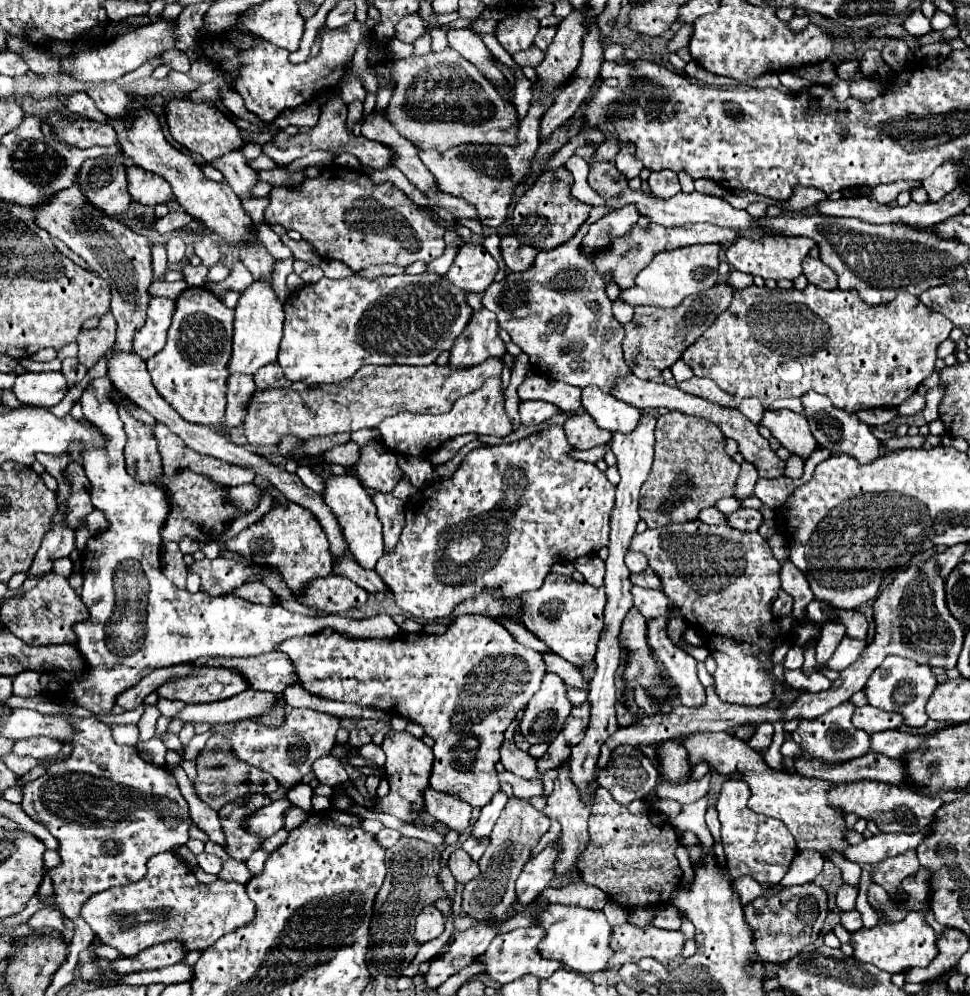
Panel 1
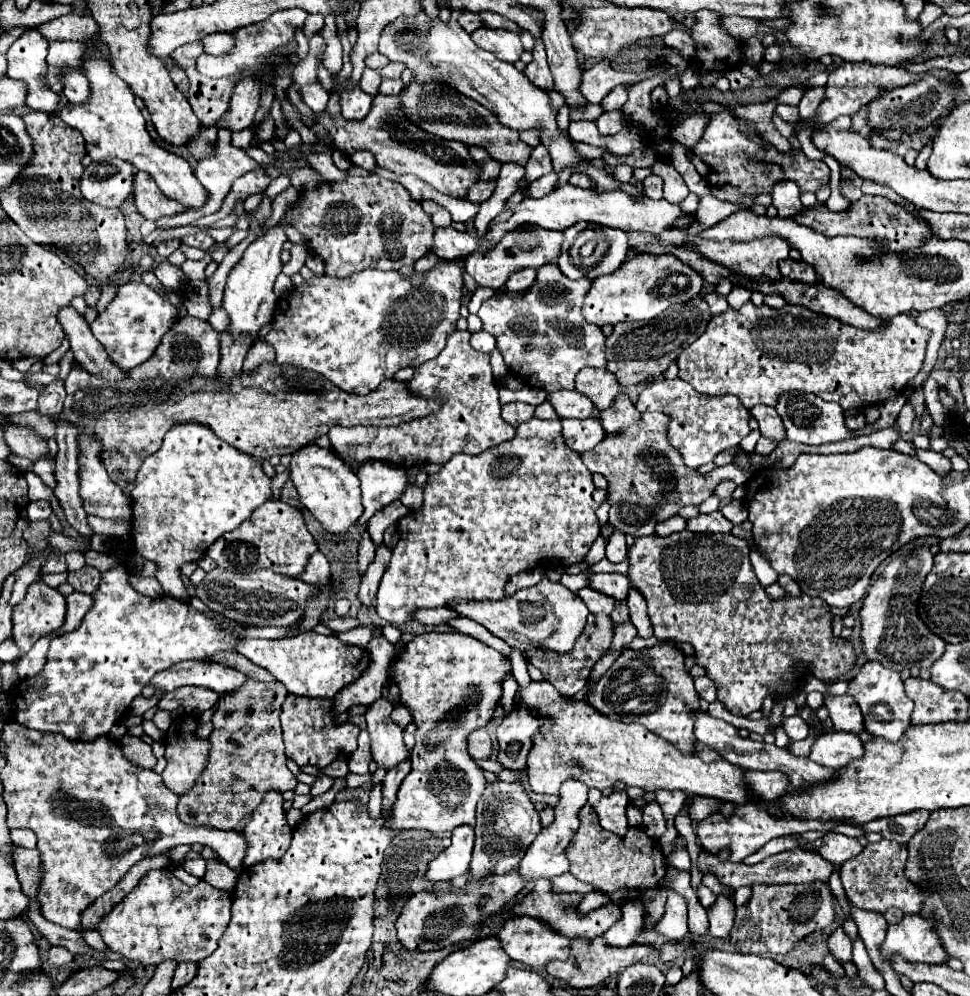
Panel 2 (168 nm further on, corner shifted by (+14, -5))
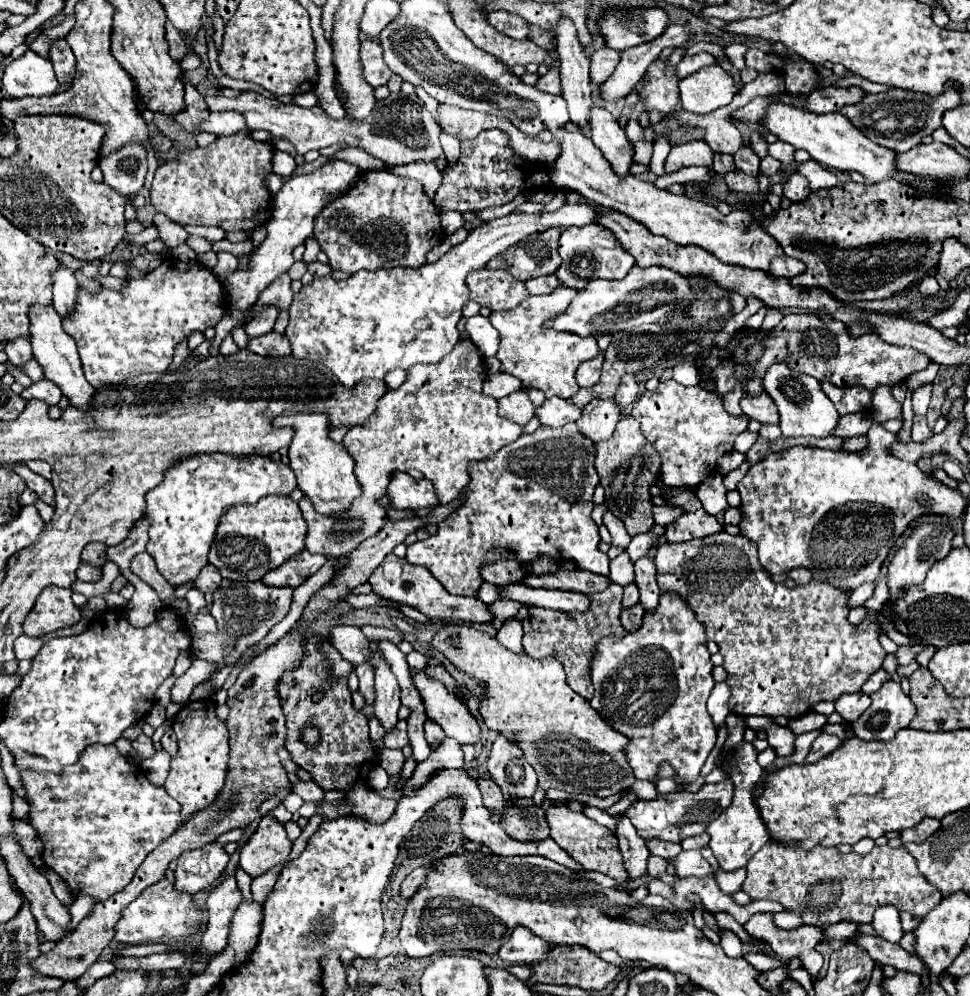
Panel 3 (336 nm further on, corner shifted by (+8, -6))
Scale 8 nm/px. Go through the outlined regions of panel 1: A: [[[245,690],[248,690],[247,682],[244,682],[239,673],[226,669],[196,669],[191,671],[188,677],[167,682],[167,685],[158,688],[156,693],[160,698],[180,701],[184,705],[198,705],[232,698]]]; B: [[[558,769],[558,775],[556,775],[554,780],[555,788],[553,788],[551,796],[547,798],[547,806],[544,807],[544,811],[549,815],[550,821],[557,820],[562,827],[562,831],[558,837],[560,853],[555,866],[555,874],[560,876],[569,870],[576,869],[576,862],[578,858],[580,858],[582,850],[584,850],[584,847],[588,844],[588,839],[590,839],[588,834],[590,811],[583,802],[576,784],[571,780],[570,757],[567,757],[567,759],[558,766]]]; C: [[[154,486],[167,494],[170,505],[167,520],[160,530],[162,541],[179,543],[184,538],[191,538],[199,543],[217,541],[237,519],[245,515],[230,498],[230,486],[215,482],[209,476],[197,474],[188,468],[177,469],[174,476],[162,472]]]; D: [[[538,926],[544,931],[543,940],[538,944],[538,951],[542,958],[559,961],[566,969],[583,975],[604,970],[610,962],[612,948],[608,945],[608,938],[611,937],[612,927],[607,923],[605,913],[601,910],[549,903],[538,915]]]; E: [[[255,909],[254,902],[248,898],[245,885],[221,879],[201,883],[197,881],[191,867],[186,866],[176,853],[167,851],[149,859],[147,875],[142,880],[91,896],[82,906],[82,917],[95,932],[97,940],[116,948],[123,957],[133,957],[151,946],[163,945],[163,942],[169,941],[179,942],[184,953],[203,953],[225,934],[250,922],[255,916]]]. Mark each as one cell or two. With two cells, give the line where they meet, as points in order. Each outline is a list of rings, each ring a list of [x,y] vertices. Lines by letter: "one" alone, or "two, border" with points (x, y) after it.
A: one
B: one
C: one
D: one
E: one

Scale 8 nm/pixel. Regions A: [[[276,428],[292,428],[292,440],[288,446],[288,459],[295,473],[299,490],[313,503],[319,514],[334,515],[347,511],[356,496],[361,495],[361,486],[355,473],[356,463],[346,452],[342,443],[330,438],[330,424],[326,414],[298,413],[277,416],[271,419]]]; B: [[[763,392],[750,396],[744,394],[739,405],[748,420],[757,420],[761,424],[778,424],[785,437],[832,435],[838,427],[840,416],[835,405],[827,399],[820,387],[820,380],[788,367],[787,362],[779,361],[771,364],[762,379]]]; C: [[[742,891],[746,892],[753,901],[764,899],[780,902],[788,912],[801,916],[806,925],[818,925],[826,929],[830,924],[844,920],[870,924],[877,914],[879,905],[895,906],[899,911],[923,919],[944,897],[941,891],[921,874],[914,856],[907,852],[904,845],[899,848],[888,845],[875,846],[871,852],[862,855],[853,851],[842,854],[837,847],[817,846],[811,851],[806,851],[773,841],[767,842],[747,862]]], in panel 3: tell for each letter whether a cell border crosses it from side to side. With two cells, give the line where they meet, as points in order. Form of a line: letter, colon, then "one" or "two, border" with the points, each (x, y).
A: one
B: two, border (764, 391), (776, 407), (778, 423)
C: one

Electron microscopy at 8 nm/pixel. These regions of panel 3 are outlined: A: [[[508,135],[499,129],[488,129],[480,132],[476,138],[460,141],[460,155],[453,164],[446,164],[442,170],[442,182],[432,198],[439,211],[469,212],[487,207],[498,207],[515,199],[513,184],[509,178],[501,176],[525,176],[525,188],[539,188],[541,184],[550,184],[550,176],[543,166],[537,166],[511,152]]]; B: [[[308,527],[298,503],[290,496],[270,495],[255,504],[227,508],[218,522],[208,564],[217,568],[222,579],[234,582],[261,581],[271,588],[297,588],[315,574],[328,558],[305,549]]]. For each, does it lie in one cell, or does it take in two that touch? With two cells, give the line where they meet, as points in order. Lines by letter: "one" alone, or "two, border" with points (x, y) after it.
A: one
B: two, border (304, 549), (268, 571), (260, 580)

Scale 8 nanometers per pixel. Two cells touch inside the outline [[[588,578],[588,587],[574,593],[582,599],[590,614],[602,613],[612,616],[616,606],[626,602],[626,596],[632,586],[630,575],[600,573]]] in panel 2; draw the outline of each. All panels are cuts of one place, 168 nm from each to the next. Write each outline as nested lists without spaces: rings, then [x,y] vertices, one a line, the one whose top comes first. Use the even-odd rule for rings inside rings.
[[[600,573],[591,575],[588,587],[593,590],[601,591],[610,598],[620,600],[621,603],[626,602],[626,596],[632,586],[630,575],[621,573]]]
[[[584,587],[574,593],[582,599],[582,603],[585,603],[590,614],[602,613],[612,616],[616,606],[621,603],[620,600],[610,598],[609,595],[604,595],[591,587]]]

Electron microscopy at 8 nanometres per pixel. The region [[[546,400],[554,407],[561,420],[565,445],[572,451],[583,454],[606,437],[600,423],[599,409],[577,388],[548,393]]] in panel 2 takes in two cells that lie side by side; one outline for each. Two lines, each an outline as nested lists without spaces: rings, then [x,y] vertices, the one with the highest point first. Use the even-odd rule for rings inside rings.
[[[577,388],[548,393],[546,400],[554,407],[559,420],[589,419],[601,420],[601,413],[587,395],[581,394]]]
[[[593,418],[563,419],[561,425],[565,445],[579,454],[593,449],[606,437],[602,423]]]

